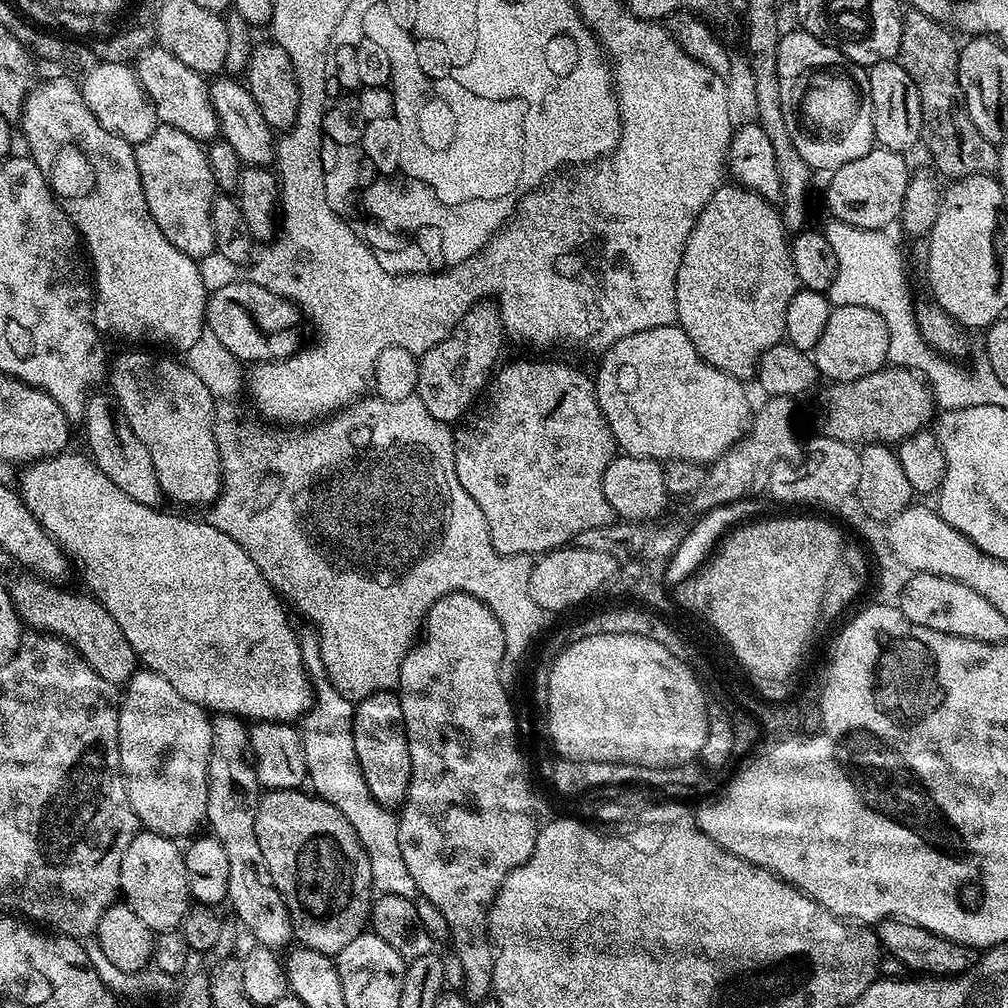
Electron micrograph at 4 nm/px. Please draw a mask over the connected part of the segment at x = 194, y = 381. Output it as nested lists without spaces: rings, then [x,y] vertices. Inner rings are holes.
[[[148,352],[122,353],[113,364],[111,361],[106,380],[109,385],[112,383],[110,392],[124,423],[130,425],[138,438],[142,438],[142,446],[150,450],[150,458],[154,458],[154,470],[158,474],[165,497],[169,501],[177,500],[180,504],[213,504],[220,495],[222,469],[218,435],[212,429],[218,404],[206,382],[202,382],[202,378],[198,378],[198,374],[194,374],[194,370],[188,368],[183,359],[151,356]]]

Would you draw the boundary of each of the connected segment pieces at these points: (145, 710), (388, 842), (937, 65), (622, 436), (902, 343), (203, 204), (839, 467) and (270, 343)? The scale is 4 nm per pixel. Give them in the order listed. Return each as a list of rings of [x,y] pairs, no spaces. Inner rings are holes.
[[[137,670],[128,679],[118,707],[120,770],[124,774],[124,783],[128,785],[128,797],[134,814],[147,831],[169,836],[174,841],[179,841],[180,836],[195,837],[208,819],[208,759],[212,749],[209,713],[182,698],[182,694],[178,694],[178,690],[174,690],[166,678],[147,670]]]
[[[316,700],[324,704],[324,716],[320,720],[312,720],[312,732],[324,732],[324,736],[308,736],[304,744],[304,757],[308,763],[307,779],[312,780],[311,791],[320,799],[330,802],[350,822],[358,842],[366,849],[366,858],[370,858],[370,874],[372,887],[380,894],[398,894],[402,898],[412,900],[417,895],[414,878],[410,878],[410,870],[406,870],[406,862],[402,862],[402,850],[398,846],[398,820],[389,809],[383,808],[370,794],[366,786],[366,778],[362,778],[362,770],[358,766],[358,758],[354,754],[354,738],[352,728],[340,728],[328,712],[340,712],[340,708],[328,708],[328,704],[336,704],[336,700]]]
[[[908,10],[903,13],[902,19],[904,25],[898,59],[906,74],[914,78],[914,86],[918,86],[918,102],[922,102],[922,148],[928,151],[933,166],[942,175],[948,176],[949,181],[995,173],[998,166],[997,145],[978,132],[962,99],[957,42],[952,41],[951,34],[939,24],[936,16]]]
[[[676,324],[630,334],[612,345],[599,360],[600,369],[594,372],[598,406],[621,453],[660,462],[673,459],[708,466],[726,449],[733,448],[748,430],[750,408],[748,412],[745,385],[707,364]]]
[[[832,218],[829,219],[828,228],[823,229],[825,238],[834,249],[834,258],[838,258],[838,270],[834,274],[834,282],[827,290],[828,303],[833,306],[866,306],[866,310],[874,310],[874,314],[882,317],[886,322],[888,331],[888,364],[897,368],[908,368],[919,374],[929,385],[935,386],[938,382],[938,374],[946,367],[945,361],[937,353],[933,352],[925,343],[916,325],[914,311],[914,299],[908,290],[908,278],[904,274],[904,266],[900,258],[900,252],[896,244],[887,235],[887,231],[878,228],[859,228],[850,226],[846,222]]]
[[[157,123],[156,129],[141,144],[135,145],[138,174],[146,194],[146,206],[162,234],[182,254],[199,262],[213,255],[214,226],[212,204],[218,195],[214,174],[210,174],[207,151],[201,141],[182,134],[169,124]]]
[[[817,434],[809,444],[803,445],[800,458],[797,464],[780,460],[772,467],[767,491],[772,492],[773,501],[776,499],[785,500],[788,504],[821,504],[824,508],[832,508],[843,500],[851,501],[855,497],[860,454],[853,445]]]
[[[240,278],[235,284],[217,288],[209,295],[206,328],[241,362],[275,362],[287,360],[301,347],[300,332],[296,329],[300,324],[299,315],[297,305],[291,300],[273,296],[270,290]]]

